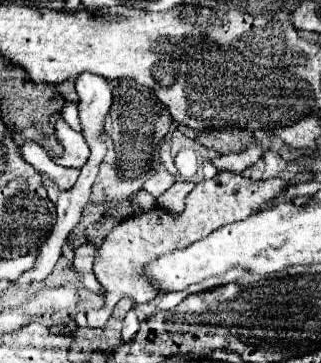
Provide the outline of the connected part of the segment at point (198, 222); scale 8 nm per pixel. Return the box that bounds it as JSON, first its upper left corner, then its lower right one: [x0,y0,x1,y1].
[87,172,287,328]

